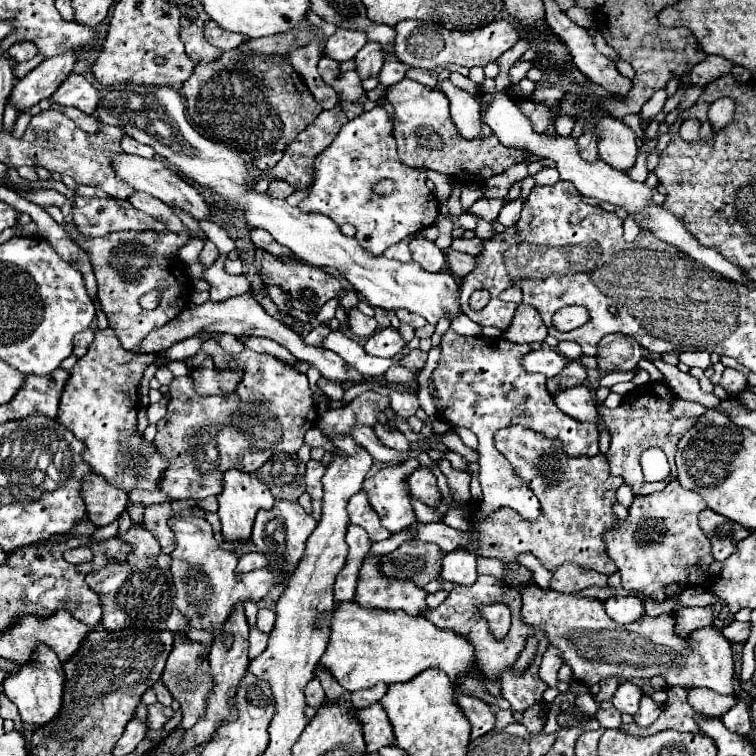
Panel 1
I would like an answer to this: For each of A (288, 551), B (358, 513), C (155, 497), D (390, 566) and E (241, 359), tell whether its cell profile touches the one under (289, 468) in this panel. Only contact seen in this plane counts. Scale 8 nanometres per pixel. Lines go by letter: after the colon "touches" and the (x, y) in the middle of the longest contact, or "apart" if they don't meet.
A: touches (286, 499)
B: apart
C: apart
D: apart
E: touches (272, 456)

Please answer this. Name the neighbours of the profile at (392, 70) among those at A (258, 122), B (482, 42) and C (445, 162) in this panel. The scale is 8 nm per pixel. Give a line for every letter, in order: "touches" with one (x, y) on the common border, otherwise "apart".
A: apart
B: touches (402, 62)
C: touches (396, 82)

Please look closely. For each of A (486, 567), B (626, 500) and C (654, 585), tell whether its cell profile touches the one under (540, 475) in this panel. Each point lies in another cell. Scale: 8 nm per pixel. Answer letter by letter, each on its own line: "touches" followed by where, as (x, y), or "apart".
A: touches (496, 559)
B: touches (616, 490)
C: touches (605, 545)

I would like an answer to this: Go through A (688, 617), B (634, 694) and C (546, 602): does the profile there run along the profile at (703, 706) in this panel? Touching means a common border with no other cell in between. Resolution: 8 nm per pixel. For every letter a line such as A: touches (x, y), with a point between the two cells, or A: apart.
A: apart
B: apart
C: touches (711, 690)

